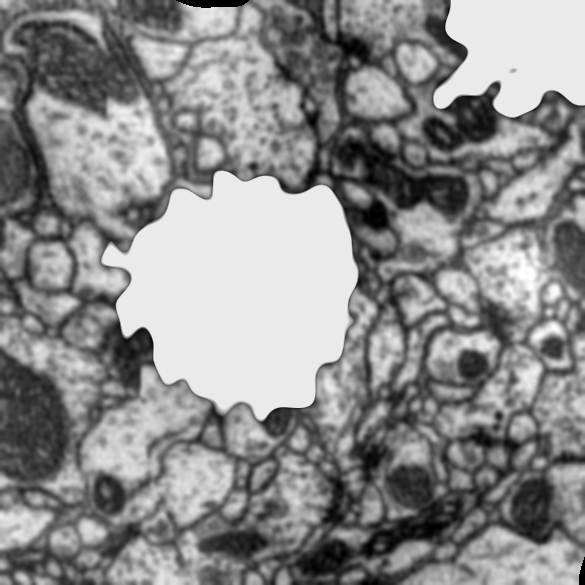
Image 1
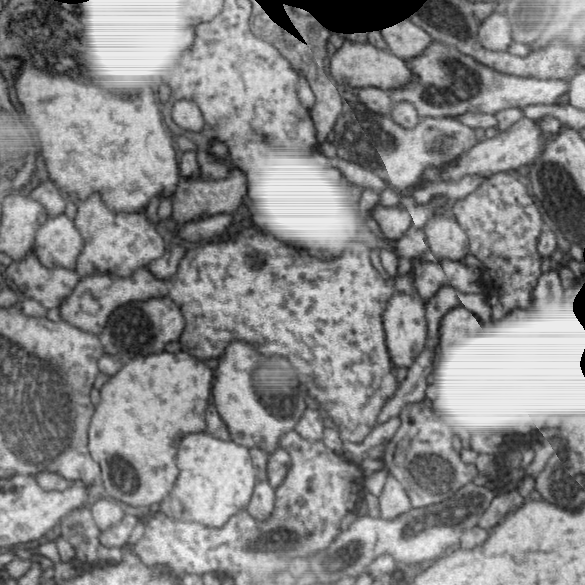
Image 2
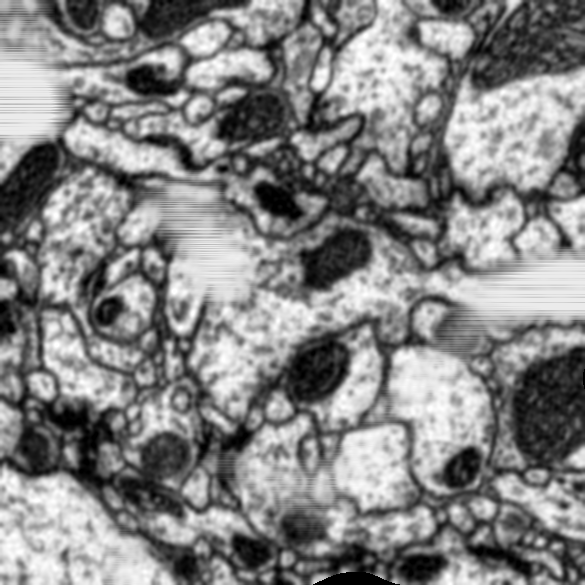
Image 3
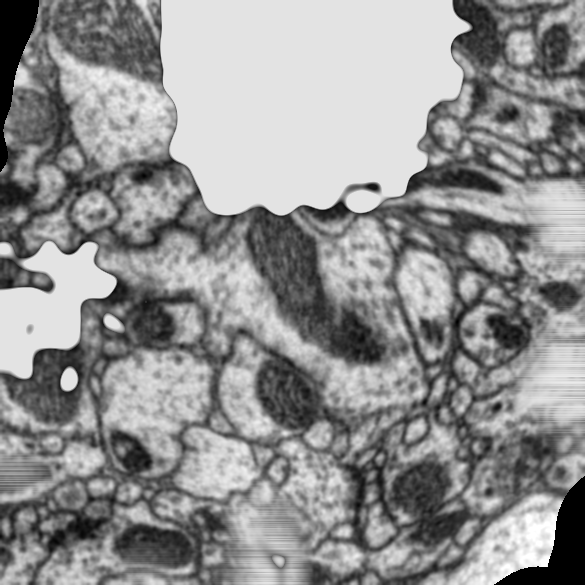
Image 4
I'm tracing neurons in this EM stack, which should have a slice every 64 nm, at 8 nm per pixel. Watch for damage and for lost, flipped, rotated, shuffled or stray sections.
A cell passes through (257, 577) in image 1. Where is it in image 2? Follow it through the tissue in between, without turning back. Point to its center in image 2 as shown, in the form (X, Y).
(285, 582)

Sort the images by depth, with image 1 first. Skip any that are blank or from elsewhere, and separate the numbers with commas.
1, 2, 3, 4

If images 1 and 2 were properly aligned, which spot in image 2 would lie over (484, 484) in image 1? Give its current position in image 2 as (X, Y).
(513, 468)

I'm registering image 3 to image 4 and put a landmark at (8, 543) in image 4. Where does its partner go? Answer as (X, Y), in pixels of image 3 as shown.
(570, 575)

